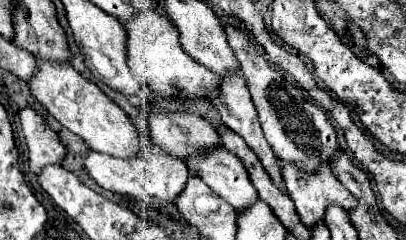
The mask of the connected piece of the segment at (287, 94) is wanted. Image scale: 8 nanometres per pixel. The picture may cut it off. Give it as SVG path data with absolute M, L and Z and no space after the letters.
M226 21L220 23L228 35L228 45L240 63L240 71L250 89L266 141L274 149L276 157L282 161L290 161L306 171L314 171L322 159L330 161L332 153L338 149L338 141L334 127L326 119L326 113L320 107L312 105L298 87L286 81L282 73L272 69L262 51L252 43L252 39L244 31Z

